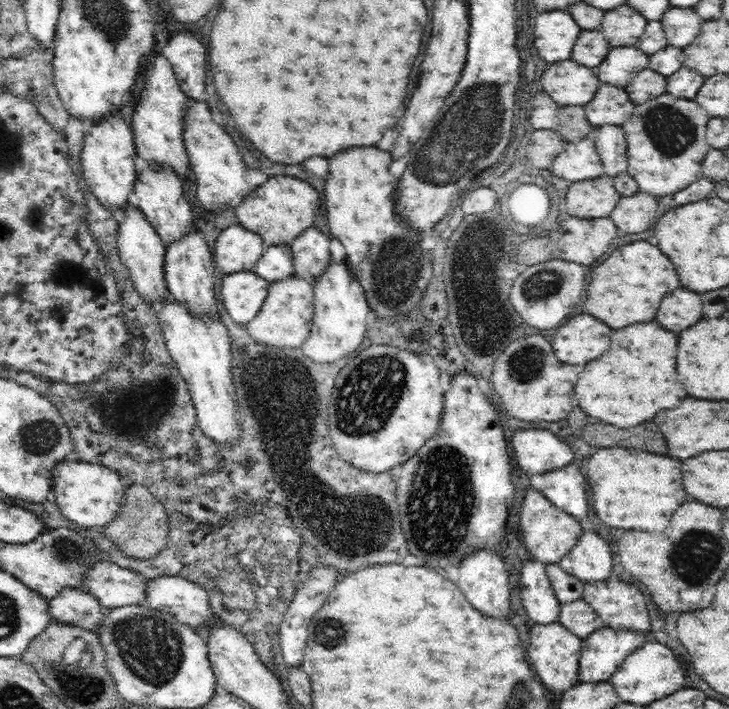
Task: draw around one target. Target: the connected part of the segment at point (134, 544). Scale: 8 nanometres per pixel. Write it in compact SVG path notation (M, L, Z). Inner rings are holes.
M146 484L130 485L117 518L104 526L103 532L122 552L134 558L149 559L156 556L169 541L169 518L162 503L149 491Z

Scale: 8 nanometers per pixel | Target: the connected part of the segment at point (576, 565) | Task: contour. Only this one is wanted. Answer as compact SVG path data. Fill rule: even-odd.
M586 528L578 542L558 563L566 572L585 583L603 581L616 574L608 544L594 530L588 532Z

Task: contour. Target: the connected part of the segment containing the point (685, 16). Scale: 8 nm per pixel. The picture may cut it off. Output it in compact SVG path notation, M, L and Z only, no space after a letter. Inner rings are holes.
M671 6L659 22L668 44L683 49L700 34L703 20L694 8Z

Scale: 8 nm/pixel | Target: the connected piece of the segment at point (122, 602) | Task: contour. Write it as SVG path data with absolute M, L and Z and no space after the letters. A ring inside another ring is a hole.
M96 562L86 573L85 588L100 603L101 611L138 604L145 598L147 584L133 570L124 570L112 562Z

